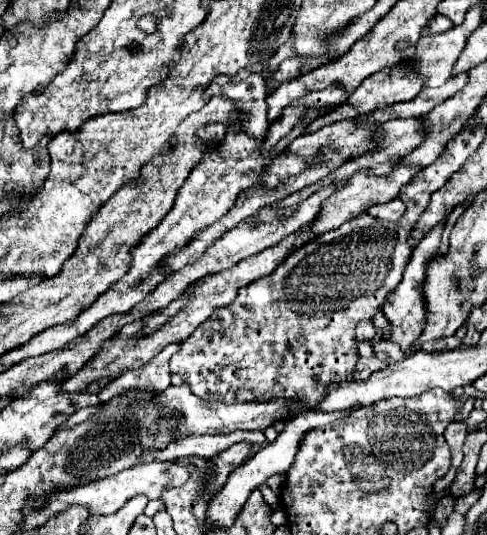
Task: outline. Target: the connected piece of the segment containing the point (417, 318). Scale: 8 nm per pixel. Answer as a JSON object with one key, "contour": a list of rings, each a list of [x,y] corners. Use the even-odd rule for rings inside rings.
{"contour":[[[437,225],[435,229],[431,229],[421,243],[415,247],[415,253],[411,255],[411,261],[403,273],[401,283],[395,287],[395,291],[391,291],[391,295],[387,297],[387,303],[383,305],[383,313],[389,321],[389,329],[383,333],[385,341],[393,341],[401,347],[401,351],[407,355],[407,351],[415,353],[415,341],[419,339],[423,325],[425,325],[425,297],[419,293],[419,283],[423,281],[425,269],[427,269],[427,261],[431,261],[437,255],[437,247],[441,241],[441,233],[443,233],[443,225]]]}

